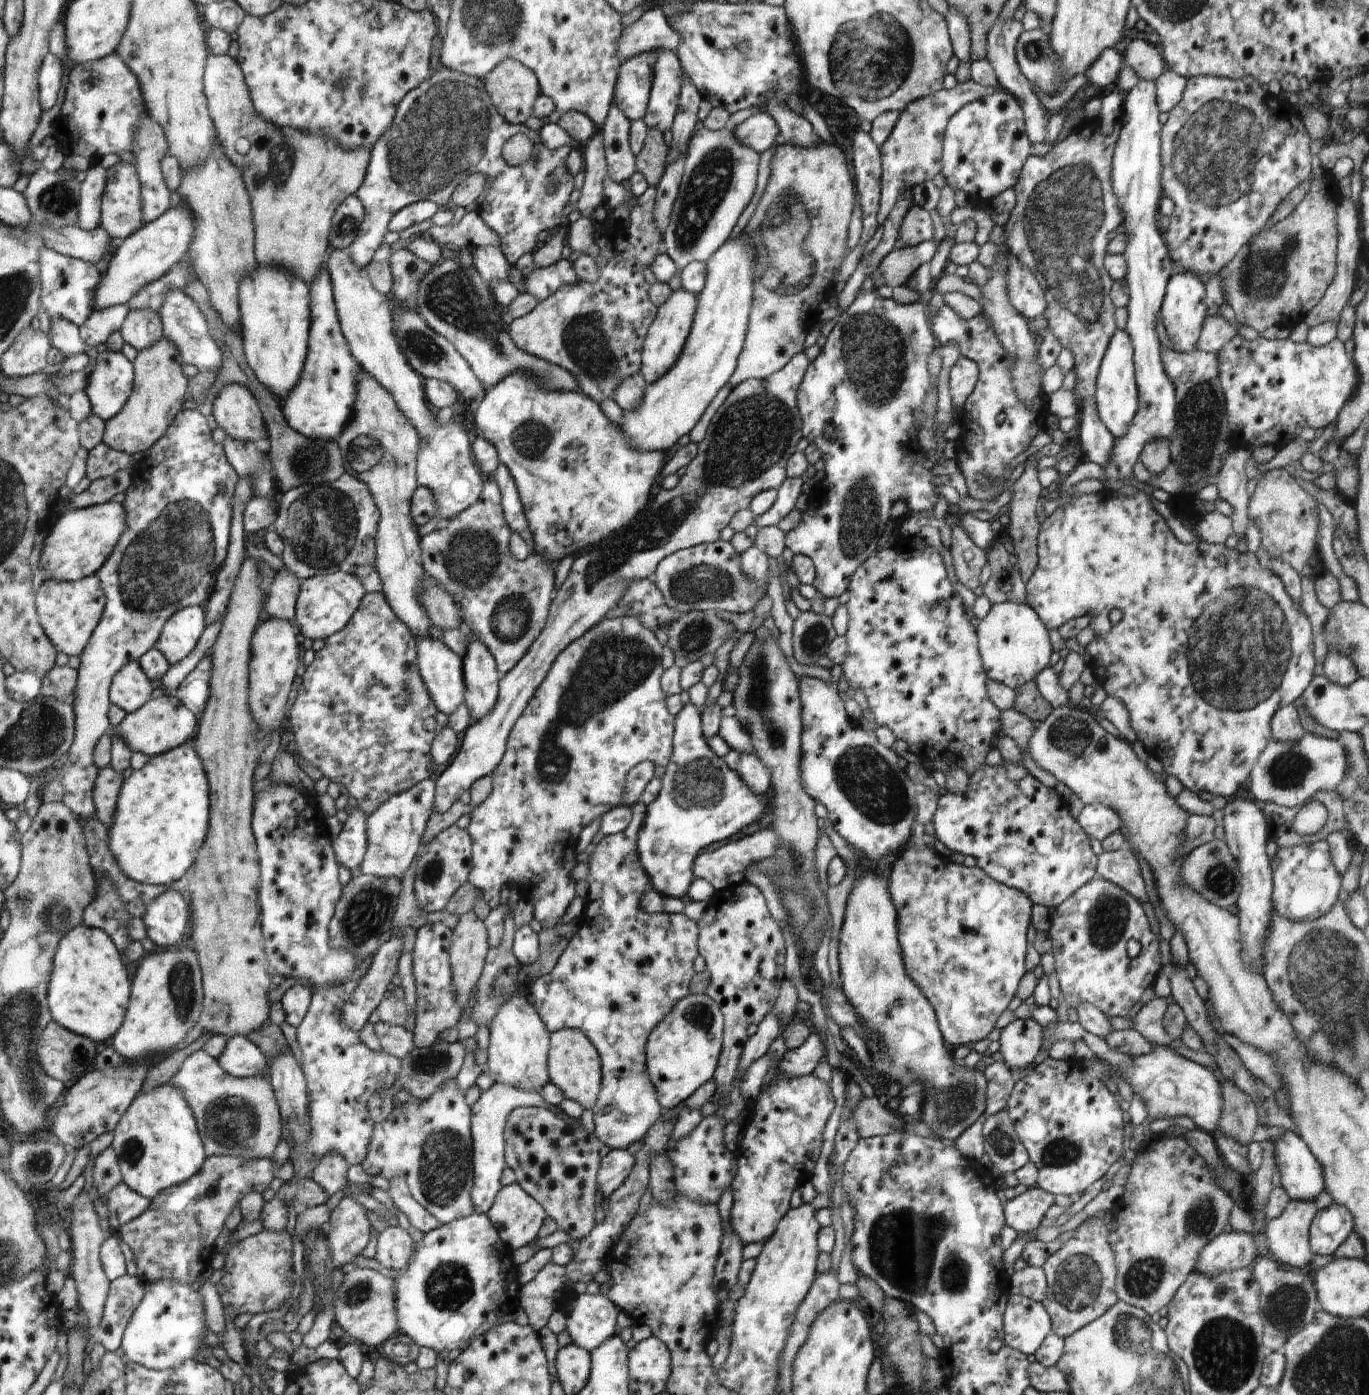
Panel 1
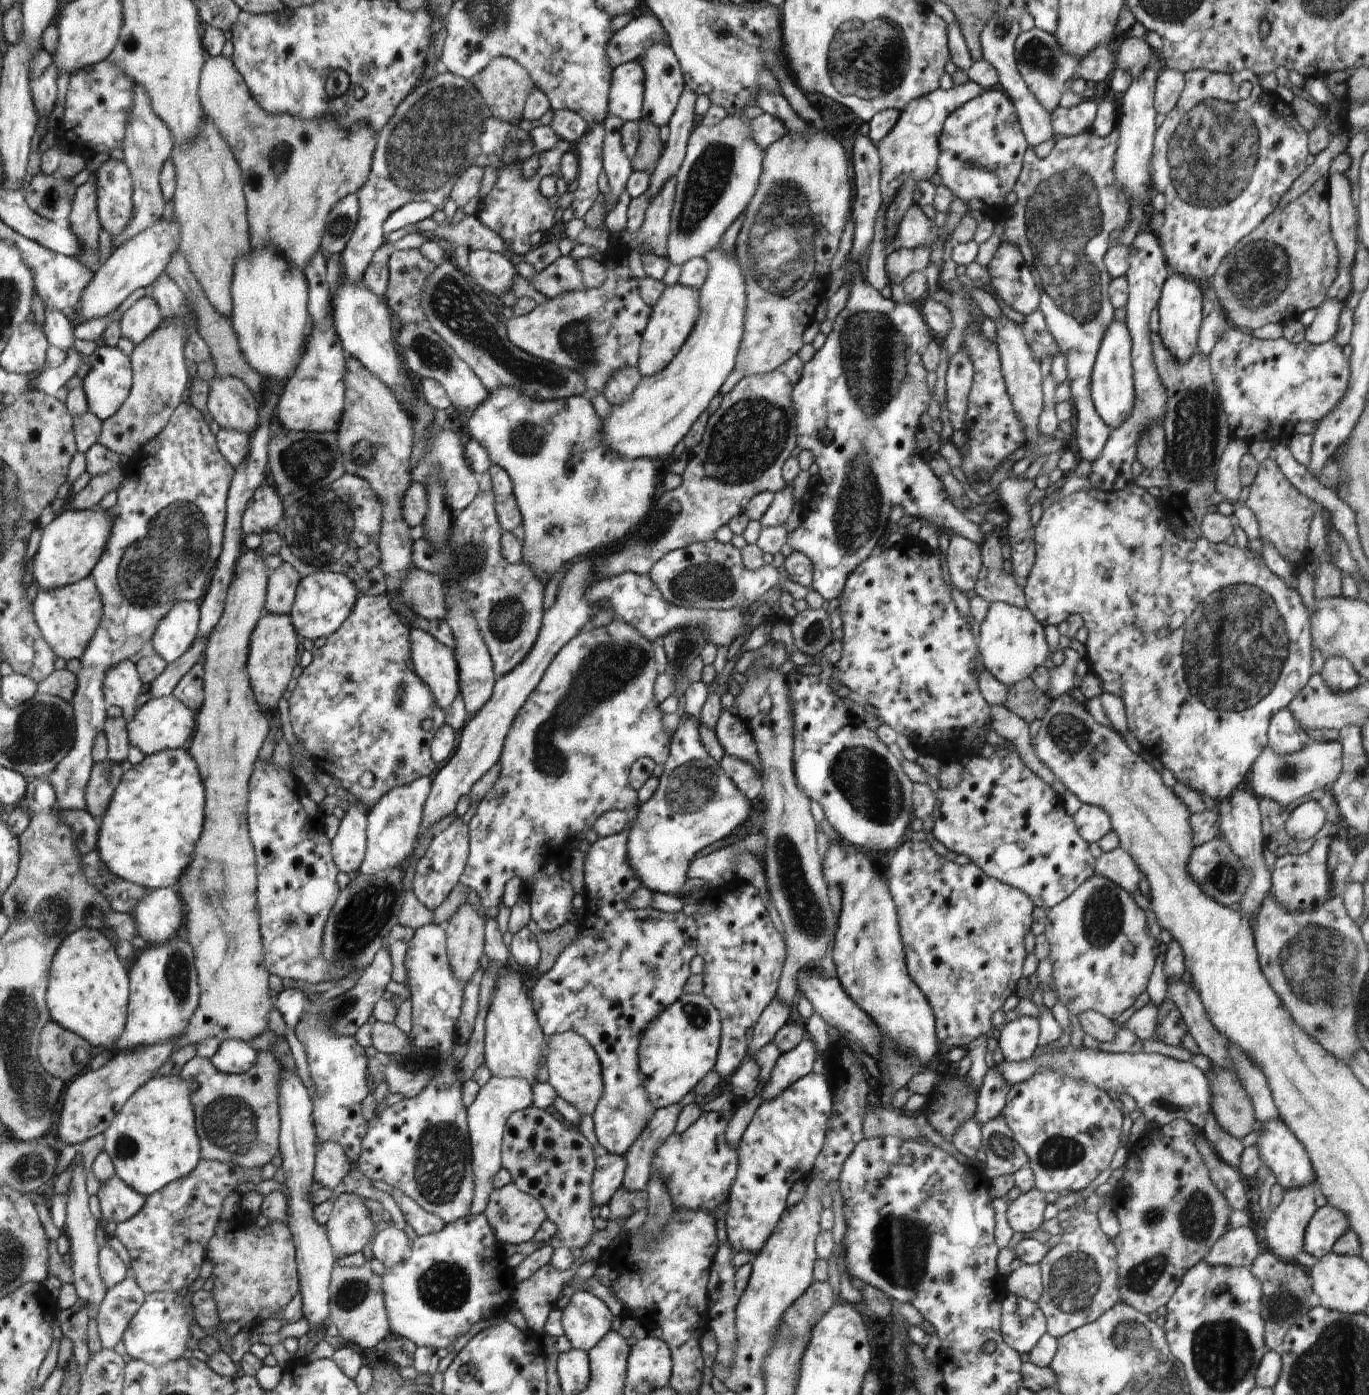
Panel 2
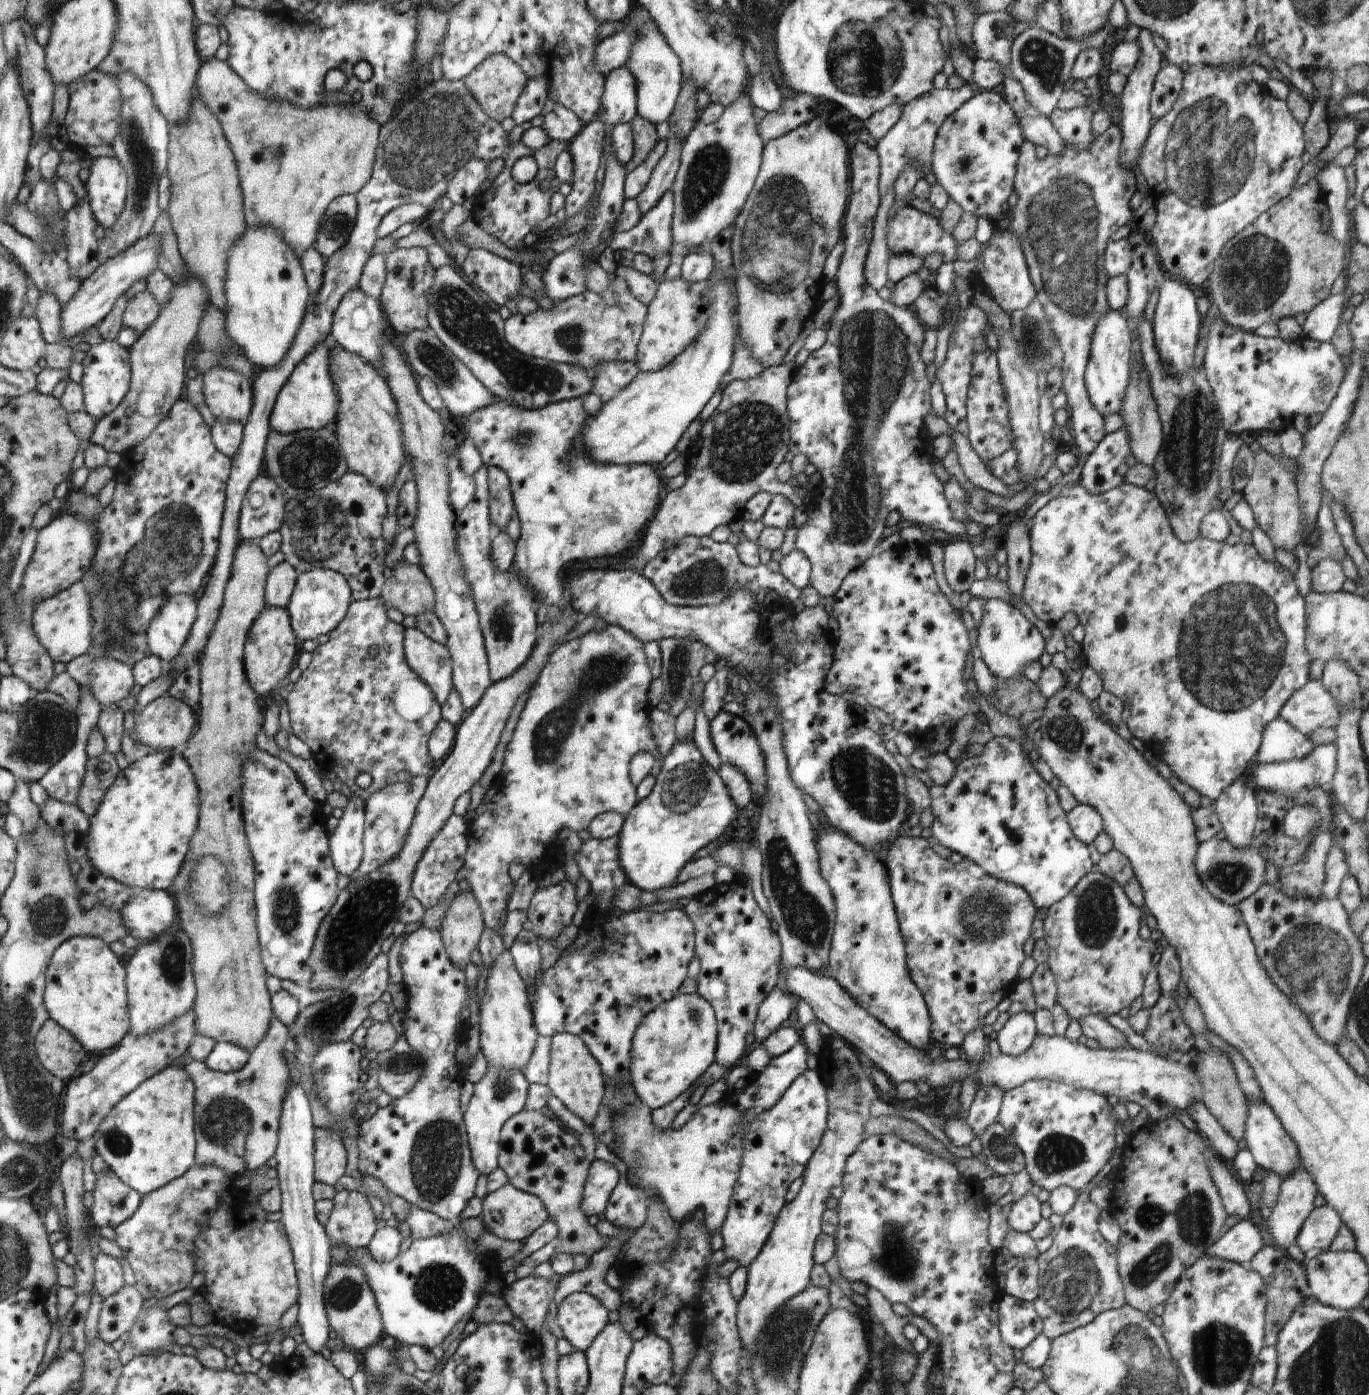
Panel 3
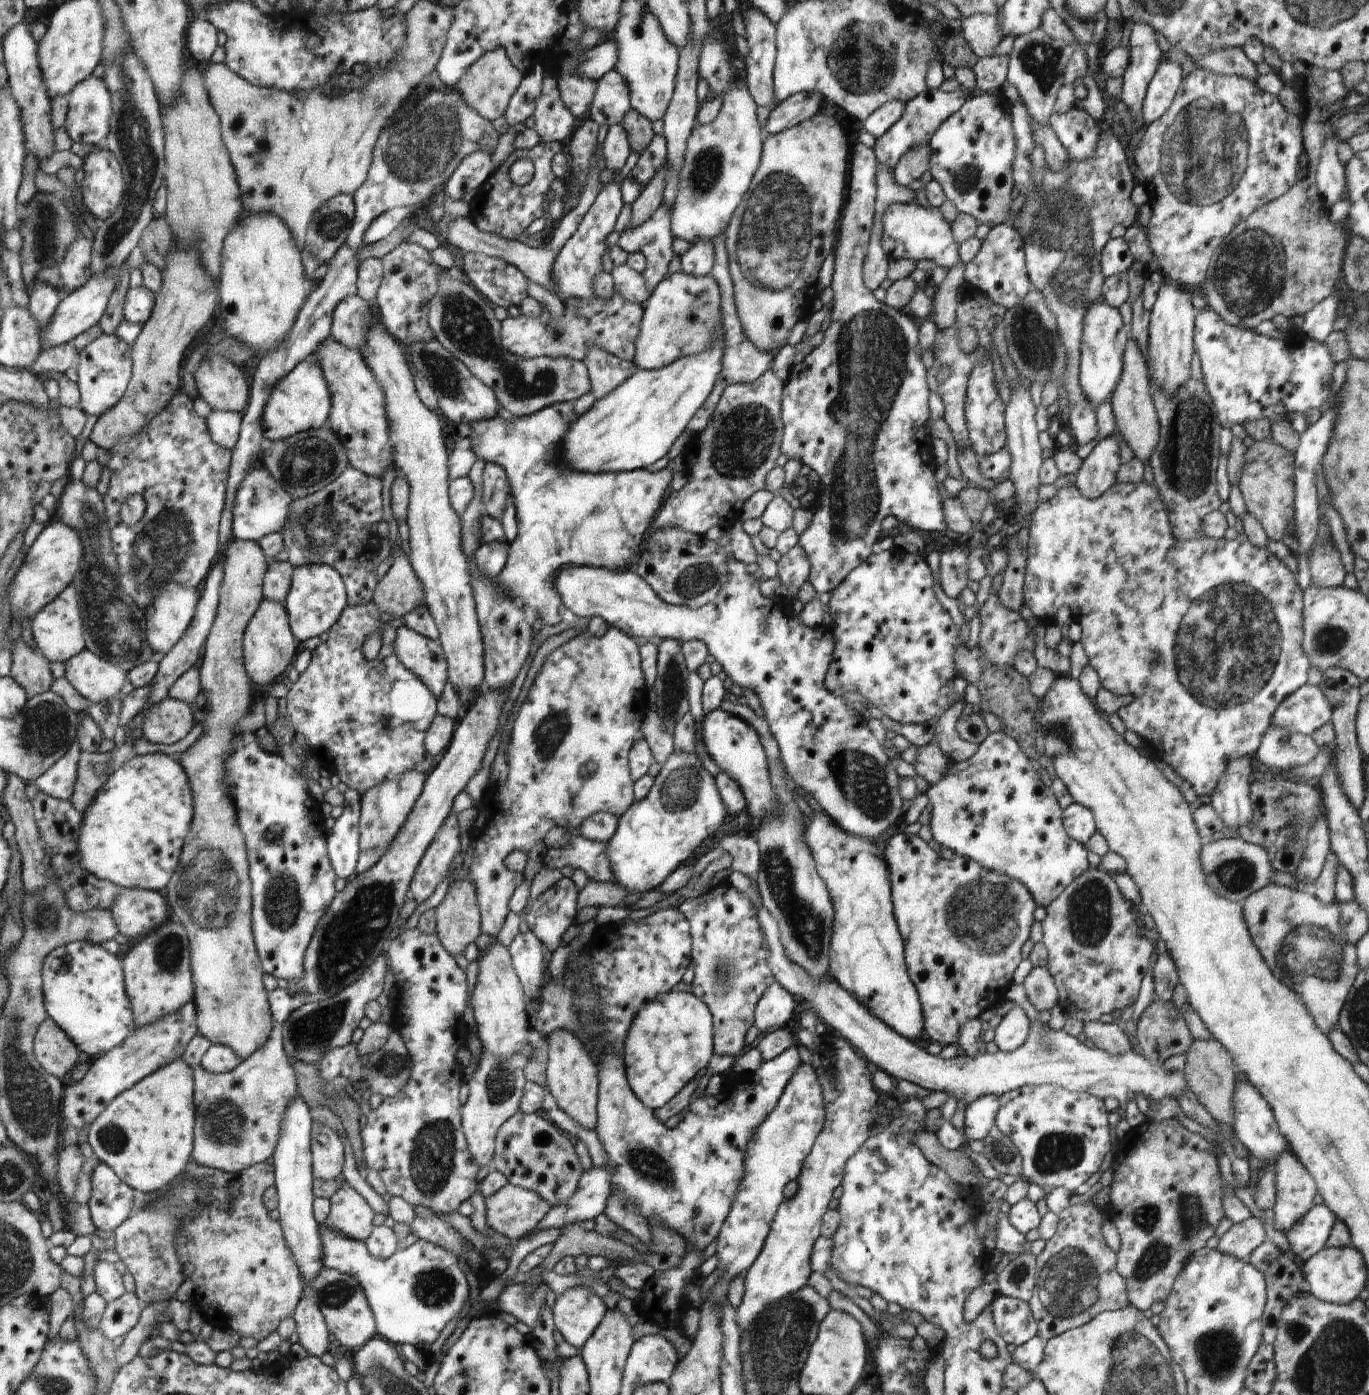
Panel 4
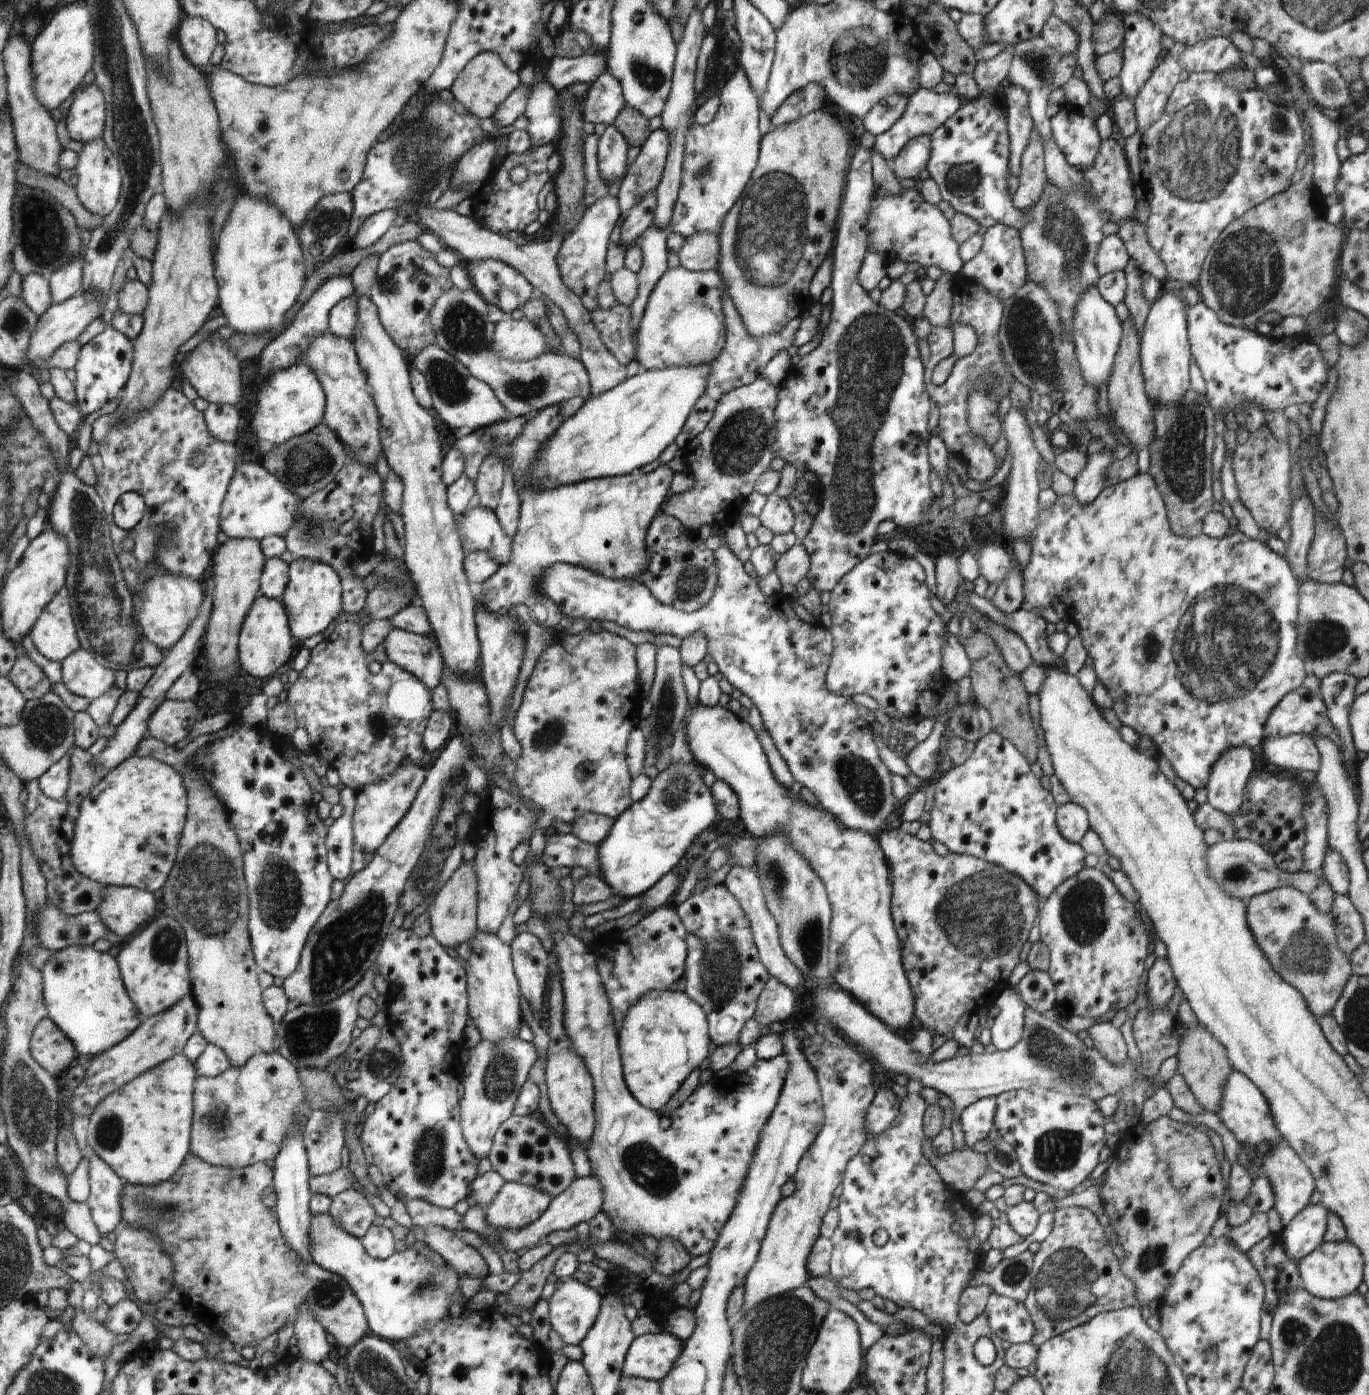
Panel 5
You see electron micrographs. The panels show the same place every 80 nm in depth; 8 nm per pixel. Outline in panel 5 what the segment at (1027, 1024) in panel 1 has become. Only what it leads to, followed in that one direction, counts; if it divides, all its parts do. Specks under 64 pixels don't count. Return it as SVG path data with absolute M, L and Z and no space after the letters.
M1008 987L994 1002L998 1007L998 1016L992 1026L992 1044L998 1051L1006 1051L1016 1046L1024 1032L1026 1005L1014 988Z

